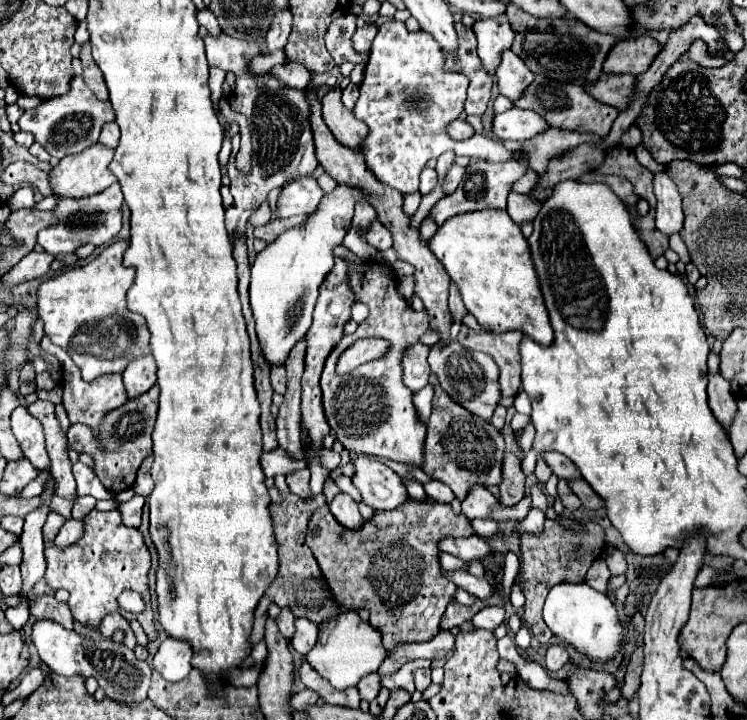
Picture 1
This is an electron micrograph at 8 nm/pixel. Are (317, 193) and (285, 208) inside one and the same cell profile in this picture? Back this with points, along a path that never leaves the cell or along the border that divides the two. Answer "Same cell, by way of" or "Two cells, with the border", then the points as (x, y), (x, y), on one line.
Same cell, by way of (304, 208)

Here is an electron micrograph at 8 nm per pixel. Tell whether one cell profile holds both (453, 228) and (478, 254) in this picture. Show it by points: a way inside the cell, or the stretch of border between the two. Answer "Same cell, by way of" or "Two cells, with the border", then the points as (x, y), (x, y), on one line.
Same cell, by way of (453, 230)

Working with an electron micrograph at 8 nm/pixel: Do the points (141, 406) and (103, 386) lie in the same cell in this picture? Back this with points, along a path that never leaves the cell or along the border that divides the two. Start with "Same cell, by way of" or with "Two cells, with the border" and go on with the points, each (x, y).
Two cells, with the border (72, 424), (87, 425), (98, 434), (101, 422), (106, 418), (106, 415), (110, 411), (124, 405), (129, 398)

